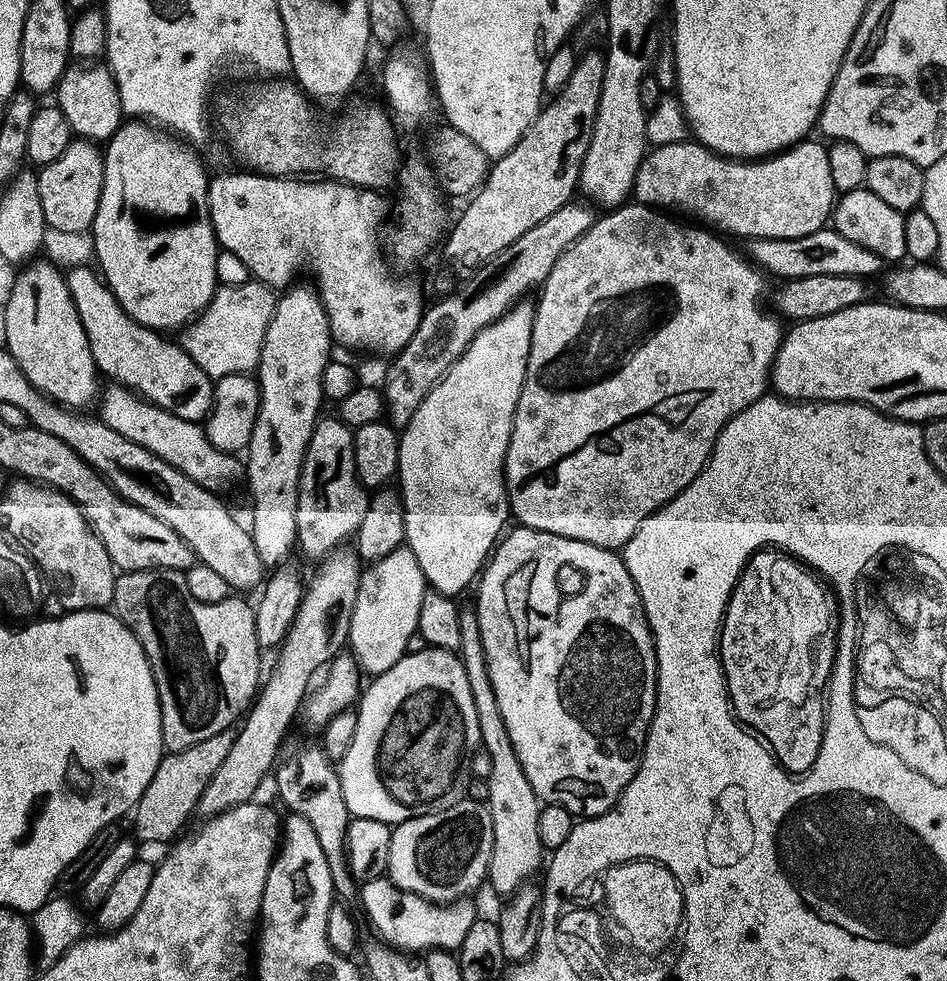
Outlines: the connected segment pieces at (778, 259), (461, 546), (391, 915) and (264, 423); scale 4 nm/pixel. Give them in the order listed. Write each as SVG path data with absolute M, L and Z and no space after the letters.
M825 226L815 230L812 234L805 234L798 238L786 238L785 240L749 239L747 255L757 268L763 270L769 277L784 276L785 281L794 278L810 278L810 274L846 274L869 278L876 276L886 268L886 261L872 250L866 250L864 246L858 246L856 242L850 242L848 238L842 238L836 229Z
M501 318L496 323L484 328L477 336L466 346L466 350L457 360L453 360L448 371L444 373L436 385L426 394L426 398L414 410L414 416L402 430L400 436L400 467L398 469L398 495L400 503L403 505L404 512L404 541L403 543L418 558L418 566L422 566L422 574L425 581L435 591L441 592L444 596L453 598L459 597L459 592L467 586L468 583L475 581L479 577L498 537L501 535L500 527L504 524L503 507L496 508L496 503L502 500L502 465L504 455L508 452L508 443L512 437L512 416L516 412L516 403L522 390L522 382L526 378L526 366L528 365L528 355L530 354L530 342L532 341L531 327L519 324L516 320Z
M387 875L363 881L358 888L358 901L364 907L372 928L383 943L409 954L424 954L429 950L458 950L470 926L478 918L471 899L456 900L453 904L435 904L413 892L403 892Z
M292 286L287 289L277 299L276 309L272 315L272 321L266 332L264 339L264 346L262 354L260 355L260 363L258 365L258 383L260 387L260 412L257 414L256 425L253 428L253 436L249 440L246 449L246 456L248 456L248 488L252 491L252 524L250 523L250 531L252 533L252 541L254 542L258 554L262 558L262 562L266 566L280 566L285 563L284 560L297 547L298 541L296 538L296 491L300 485L300 466L304 461L304 451L308 448L308 442L312 437L312 427L316 425L318 415L320 413L320 403L325 403L326 397L324 395L324 371L330 362L328 356L332 352L332 344L334 345L334 337L331 327L328 323L328 313L324 310L324 301L320 299L315 291L312 292L308 288L296 288Z

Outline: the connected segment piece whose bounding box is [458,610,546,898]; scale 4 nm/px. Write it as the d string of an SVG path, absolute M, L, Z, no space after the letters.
M461 611L460 622L462 642L458 655L466 670L466 682L470 682L470 694L474 694L474 710L478 710L482 751L490 754L490 774L486 778L489 786L486 807L492 819L494 846L490 854L487 883L492 884L493 890L501 898L507 898L525 887L531 881L528 879L536 871L539 873L545 863L546 850L538 838L538 814L542 801L536 795L534 786L530 786L530 778L526 778L526 770L522 770L522 762L518 762L518 754L514 754L514 742L510 742L510 730L506 730L506 722L502 722L502 710L498 710L498 698L490 682L486 654L482 646L482 634L475 611Z

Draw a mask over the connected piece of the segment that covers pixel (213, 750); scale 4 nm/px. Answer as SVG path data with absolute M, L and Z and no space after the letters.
M227 728L194 746L186 746L186 750L168 752L160 759L158 770L154 770L154 778L150 778L150 786L146 786L134 809L134 836L137 841L144 844L164 844L167 840L175 841L185 831L184 823L193 818L203 790L217 773L218 766L225 761L236 735L232 728Z

